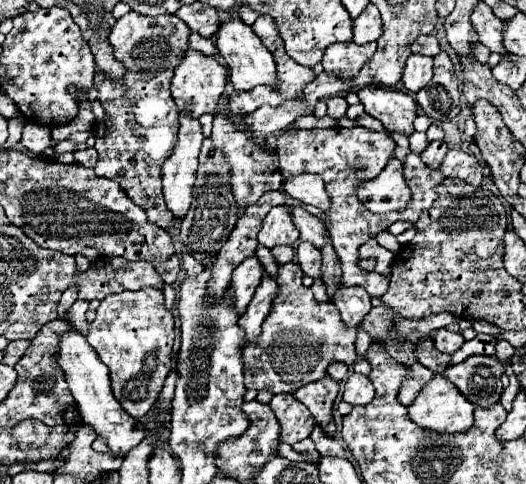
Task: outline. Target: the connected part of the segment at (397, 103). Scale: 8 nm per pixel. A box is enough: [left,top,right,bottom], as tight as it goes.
[358,85,418,137]

